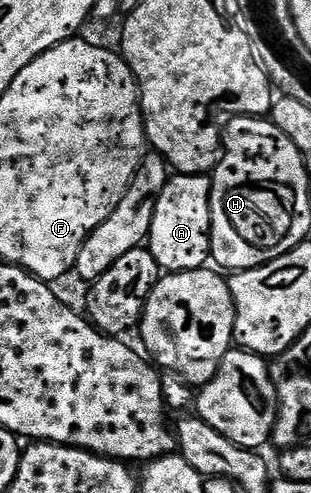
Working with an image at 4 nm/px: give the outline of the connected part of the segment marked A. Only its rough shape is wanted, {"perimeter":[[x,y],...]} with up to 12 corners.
{"perimeter":[[171,175],[148,247],[163,273],[210,260],[209,175]]}

